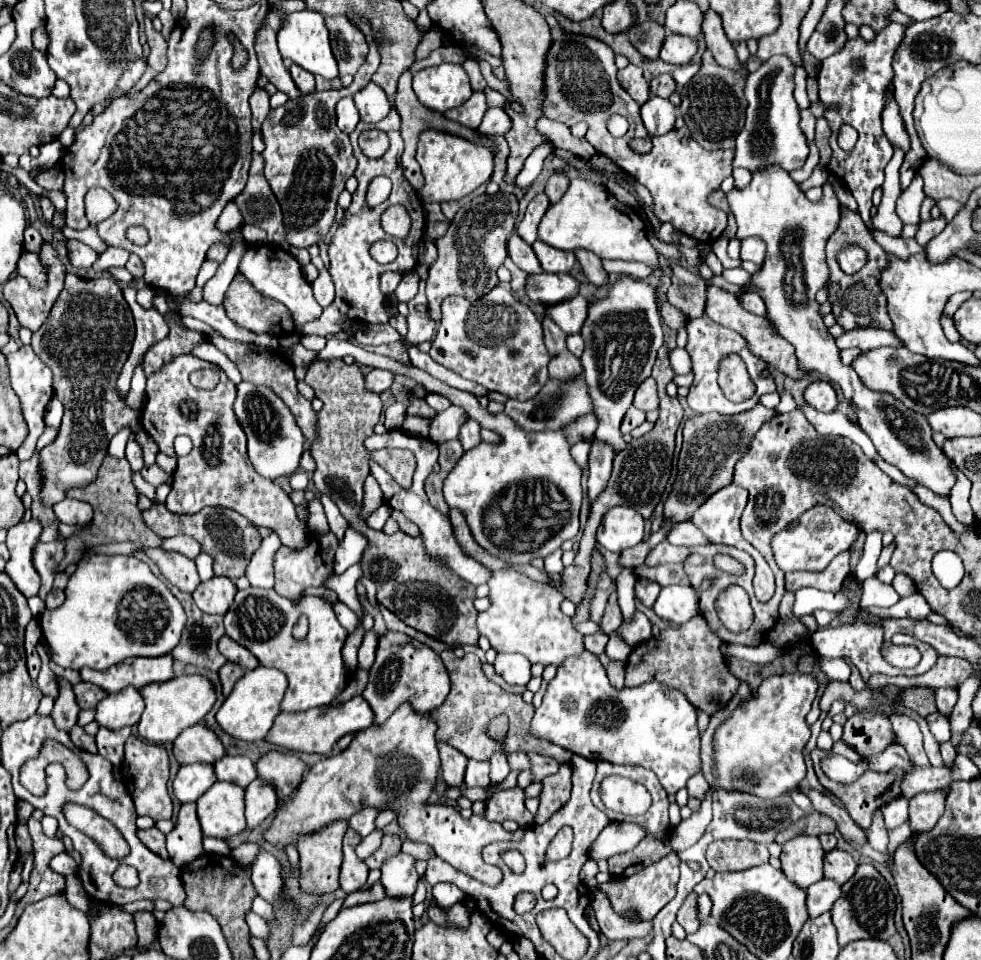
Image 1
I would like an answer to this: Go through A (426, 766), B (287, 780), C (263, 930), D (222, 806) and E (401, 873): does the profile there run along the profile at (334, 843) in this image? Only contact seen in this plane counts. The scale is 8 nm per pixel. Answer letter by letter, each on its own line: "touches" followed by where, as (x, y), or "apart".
A: touches (320, 828)
B: apart
C: apart
D: apart
E: apart

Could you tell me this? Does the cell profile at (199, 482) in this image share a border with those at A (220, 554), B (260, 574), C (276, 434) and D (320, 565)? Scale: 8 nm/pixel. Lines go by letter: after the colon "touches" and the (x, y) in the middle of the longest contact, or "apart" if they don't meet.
A: touches (213, 506)
B: touches (279, 537)
C: touches (246, 440)
D: touches (297, 548)

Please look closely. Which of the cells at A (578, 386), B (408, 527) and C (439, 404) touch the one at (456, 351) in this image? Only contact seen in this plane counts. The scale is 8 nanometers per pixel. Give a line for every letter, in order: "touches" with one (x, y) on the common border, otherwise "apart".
A: touches (529, 398)
B: apart
C: apart

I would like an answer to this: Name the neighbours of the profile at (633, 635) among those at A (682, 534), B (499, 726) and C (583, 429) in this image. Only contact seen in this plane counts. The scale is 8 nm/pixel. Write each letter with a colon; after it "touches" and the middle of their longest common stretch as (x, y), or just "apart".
A: apart
B: apart
C: apart

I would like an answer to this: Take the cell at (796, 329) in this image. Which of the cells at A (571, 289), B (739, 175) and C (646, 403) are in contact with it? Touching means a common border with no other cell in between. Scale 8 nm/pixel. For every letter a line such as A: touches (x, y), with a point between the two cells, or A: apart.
A: apart
B: touches (745, 186)
C: apart

